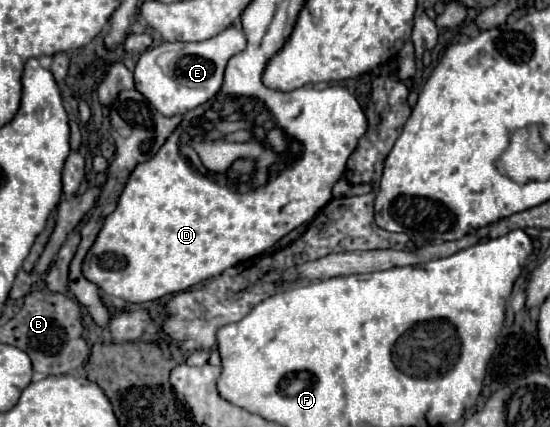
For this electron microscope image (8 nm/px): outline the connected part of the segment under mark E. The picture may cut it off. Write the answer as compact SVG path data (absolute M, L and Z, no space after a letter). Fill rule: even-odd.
M229 26L227 30L223 30L221 34L203 40L203 42L163 42L157 48L149 48L145 50L139 60L137 66L133 70L133 78L135 78L135 88L151 102L151 106L161 112L163 116L175 116L175 114L185 114L191 108L207 102L209 98L213 98L219 88L223 86L223 72L225 72L225 64L227 60L241 52L247 46L245 34L243 30L237 30L235 26ZM161 54L169 54L169 58L173 60L173 54L179 62L171 64L171 66L159 66L159 56Z

